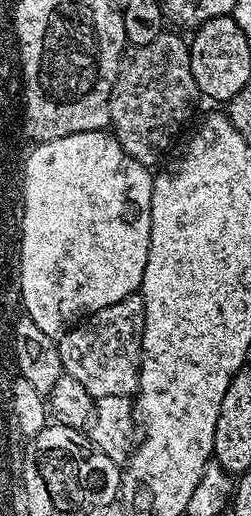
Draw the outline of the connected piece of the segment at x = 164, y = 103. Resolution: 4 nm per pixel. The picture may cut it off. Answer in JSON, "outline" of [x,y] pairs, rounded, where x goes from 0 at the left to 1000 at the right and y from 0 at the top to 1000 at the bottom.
{"outline":[[[645,64],[594,85],[522,87],[494,97],[442,182],[438,252],[514,304],[606,320],[693,281],[713,252],[777,215],[777,192],[793,190],[757,132],[749,78]]]}

